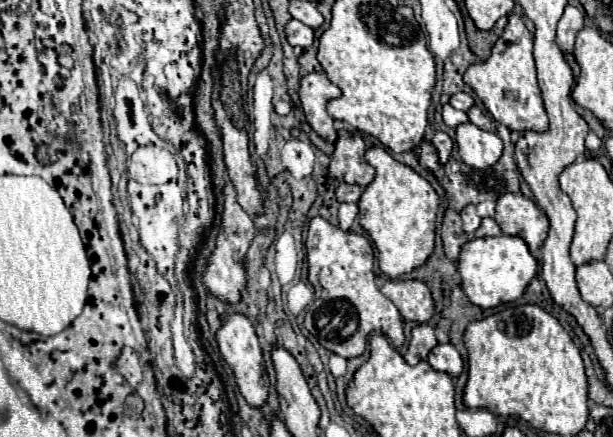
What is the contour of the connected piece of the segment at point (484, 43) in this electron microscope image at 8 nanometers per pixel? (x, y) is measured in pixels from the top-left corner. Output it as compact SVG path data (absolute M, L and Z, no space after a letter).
M464 18L464 24L466 24L466 36L468 36L470 50L478 56L478 60L486 60L490 56L492 46L498 40L498 36L492 30L490 32L478 30L470 18Z

